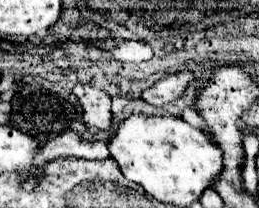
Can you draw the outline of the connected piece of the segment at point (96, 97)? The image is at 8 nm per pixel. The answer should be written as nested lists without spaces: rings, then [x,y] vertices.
[[[78,83],[72,93],[78,97],[82,103],[82,119],[88,127],[96,129],[108,129],[112,121],[110,113],[110,95],[102,89],[96,89],[88,83]]]

